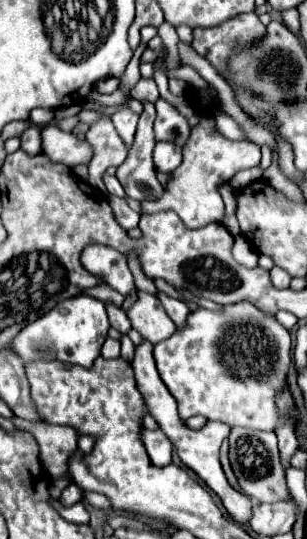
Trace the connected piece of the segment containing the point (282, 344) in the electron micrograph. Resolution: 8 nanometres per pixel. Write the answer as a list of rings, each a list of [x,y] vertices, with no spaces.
[[[249,301],[223,305],[221,311],[197,309],[187,317],[187,325],[155,345],[153,355],[163,383],[179,405],[179,417],[185,423],[193,415],[205,415],[211,421],[223,421],[231,427],[247,427],[257,431],[277,431],[281,413],[277,413],[275,397],[287,387],[287,373],[291,365],[291,335],[289,331],[265,311]]]

